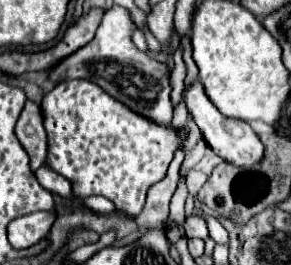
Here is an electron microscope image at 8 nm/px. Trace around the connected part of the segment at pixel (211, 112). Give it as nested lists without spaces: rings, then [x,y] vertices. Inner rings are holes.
[[[196,80],[196,82],[190,86],[190,90],[186,92],[184,98],[186,98],[188,112],[194,116],[196,124],[200,126],[206,144],[208,144],[218,156],[222,156],[226,162],[230,162],[230,164],[234,164],[234,166],[252,166],[254,162],[260,162],[260,160],[262,160],[264,146],[262,146],[262,140],[258,138],[258,134],[252,130],[252,126],[250,126],[248,122],[244,122],[244,120],[236,120],[236,118],[224,116],[224,114],[210,102],[210,98],[206,96],[202,82]]]

